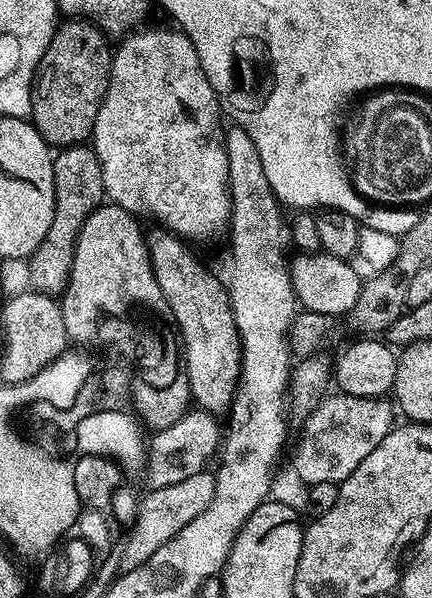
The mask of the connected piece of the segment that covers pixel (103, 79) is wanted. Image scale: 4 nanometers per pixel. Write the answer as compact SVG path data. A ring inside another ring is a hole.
M69 18L58 23L37 68L31 113L33 127L54 149L85 144L92 137L99 106L109 91L113 52L108 42L106 33L92 20Z

